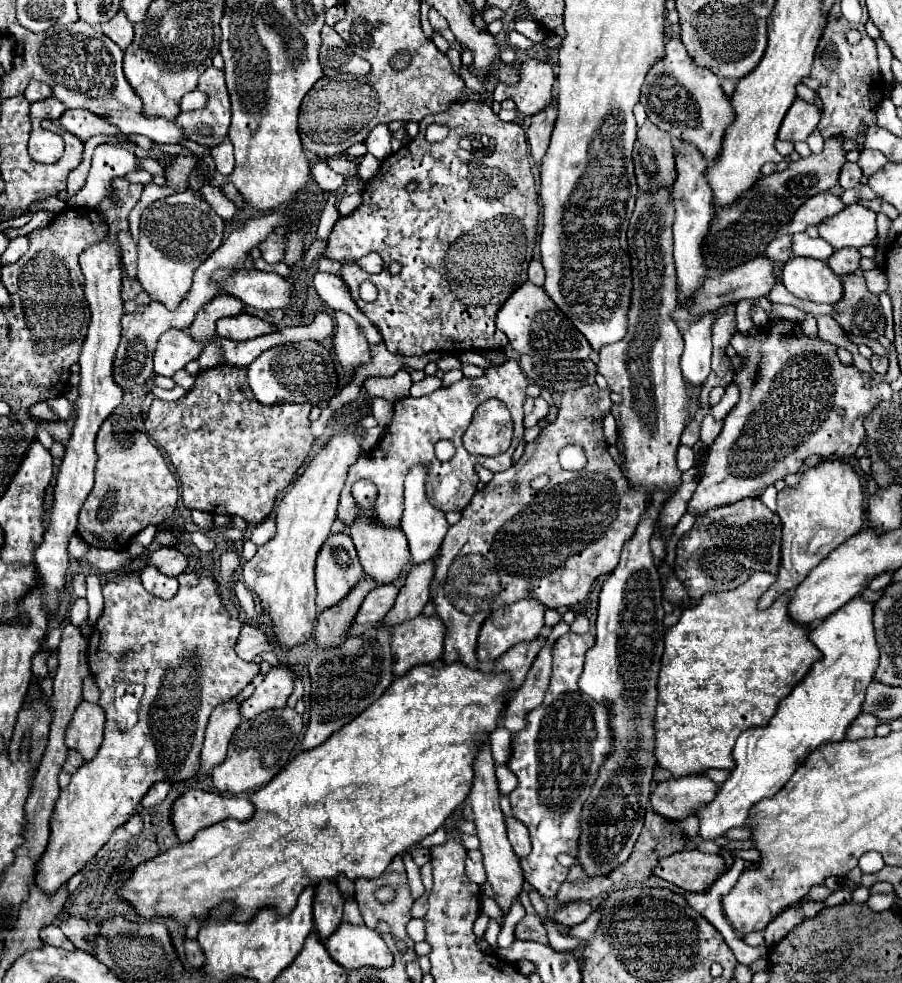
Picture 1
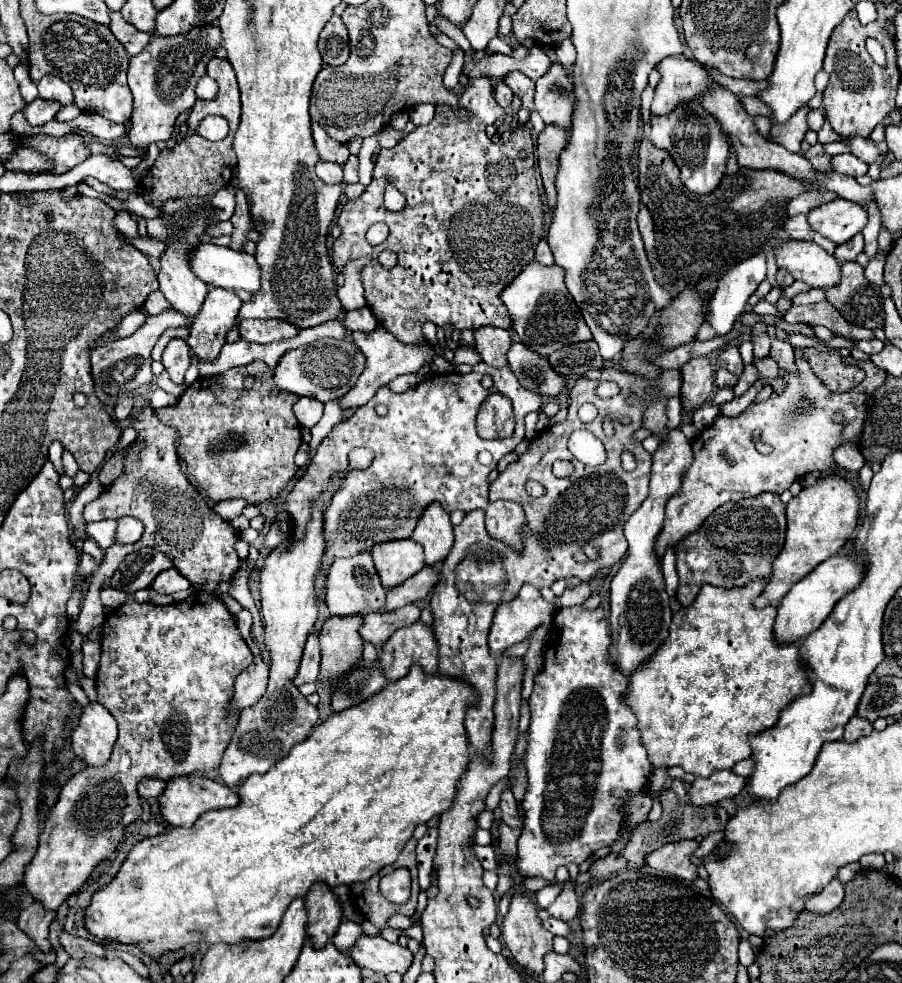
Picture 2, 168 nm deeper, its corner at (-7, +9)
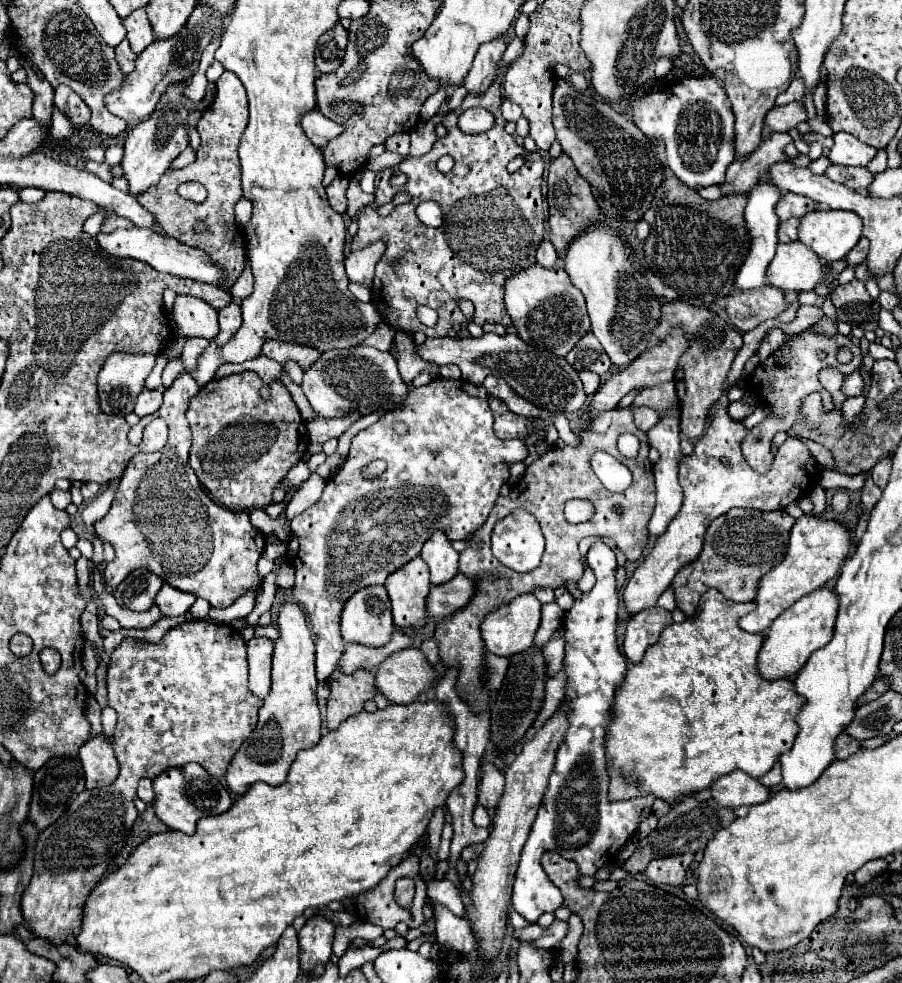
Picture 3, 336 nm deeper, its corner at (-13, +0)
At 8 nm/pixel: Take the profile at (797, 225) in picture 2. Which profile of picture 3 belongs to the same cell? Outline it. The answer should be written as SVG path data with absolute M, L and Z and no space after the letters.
M790 218L778 224L778 242L794 242L798 240L798 218Z

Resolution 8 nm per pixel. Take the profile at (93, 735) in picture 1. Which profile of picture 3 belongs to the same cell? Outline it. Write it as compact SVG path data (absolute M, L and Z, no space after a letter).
M104 736L90 738L80 748L80 760L88 790L110 786L118 778L118 760L114 756L112 740L106 740Z

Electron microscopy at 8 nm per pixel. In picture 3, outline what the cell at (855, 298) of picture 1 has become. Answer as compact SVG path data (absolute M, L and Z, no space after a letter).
M854 278L844 286L836 286L830 294L830 300L838 310L838 318L848 322L850 326L858 326L862 330L878 328L876 318L878 318L880 304L870 298L864 282Z

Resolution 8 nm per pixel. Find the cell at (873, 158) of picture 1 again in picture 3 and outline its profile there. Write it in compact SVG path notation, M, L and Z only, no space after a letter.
M836 132L832 136L834 144L830 148L828 160L832 164L840 164L840 166L866 166L876 154L878 149L862 144L860 140L856 140L852 134L848 132Z

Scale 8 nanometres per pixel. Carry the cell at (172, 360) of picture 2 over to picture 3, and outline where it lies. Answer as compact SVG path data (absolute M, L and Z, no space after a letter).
M182 376L164 390L162 408L132 426L128 438L136 444L142 440L142 430L148 422L164 418L170 430L168 442L162 450L134 456L128 462L112 508L94 524L94 532L116 550L116 558L104 568L104 582L108 588L116 588L132 570L146 568L158 574L166 584L208 600L214 608L228 608L248 590L252 590L256 598L260 596L262 578L256 564L266 544L264 534L250 524L250 514L218 506L202 490L188 464L192 432L184 414L190 398L198 390L200 386L196 380Z

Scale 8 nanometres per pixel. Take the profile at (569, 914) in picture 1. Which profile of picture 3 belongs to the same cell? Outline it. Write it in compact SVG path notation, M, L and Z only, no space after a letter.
M554 920L544 930L544 934L538 940L534 940L534 946L538 944L538 948L542 948L542 950L552 950L566 936L566 932L568 932L568 924L566 922L560 922L560 920Z

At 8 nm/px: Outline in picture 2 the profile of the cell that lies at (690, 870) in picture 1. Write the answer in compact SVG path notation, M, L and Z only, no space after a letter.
M688 839L668 843L668 845L656 849L654 853L650 853L646 857L646 865L650 865L652 869L670 873L684 881L696 881L698 871L696 871L696 865L690 861L690 857L694 855L696 849L698 849L698 843L688 841Z

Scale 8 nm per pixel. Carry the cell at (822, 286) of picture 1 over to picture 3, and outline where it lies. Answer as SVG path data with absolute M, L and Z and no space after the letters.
M802 242L778 244L776 256L772 258L766 280L782 290L806 292L814 290L822 278L820 258Z

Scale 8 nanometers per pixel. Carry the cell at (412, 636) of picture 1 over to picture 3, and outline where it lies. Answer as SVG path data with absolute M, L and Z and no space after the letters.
M406 648L386 658L374 678L376 690L392 704L410 704L436 684L438 672L428 664L422 650Z

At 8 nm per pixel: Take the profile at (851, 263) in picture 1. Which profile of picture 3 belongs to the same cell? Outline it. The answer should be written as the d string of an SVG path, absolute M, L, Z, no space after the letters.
M862 236L860 242L848 252L846 262L848 262L848 266L856 266L856 264L862 264L866 260L866 256L868 256L868 238Z

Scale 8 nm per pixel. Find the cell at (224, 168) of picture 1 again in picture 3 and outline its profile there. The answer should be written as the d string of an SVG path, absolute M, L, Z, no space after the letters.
M246 262L246 270L244 270L244 274L238 278L238 282L232 286L230 294L232 294L232 296L236 296L236 298L240 298L240 300L248 298L248 296L252 294L252 282L254 282L254 276L252 276L250 264Z

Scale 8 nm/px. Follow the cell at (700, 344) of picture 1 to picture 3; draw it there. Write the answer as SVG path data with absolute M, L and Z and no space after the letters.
M766 172L758 180L758 184L748 192L748 204L744 210L744 220L750 230L750 254L746 256L746 262L742 264L742 270L738 272L736 278L736 288L738 290L752 290L752 288L762 288L766 284L766 268L770 260L774 258L776 244L778 244L778 216L774 212L776 202L780 200L782 192L776 186L770 186L770 178L766 178Z

